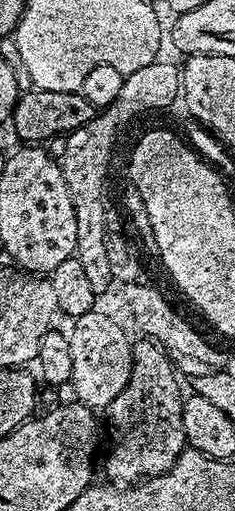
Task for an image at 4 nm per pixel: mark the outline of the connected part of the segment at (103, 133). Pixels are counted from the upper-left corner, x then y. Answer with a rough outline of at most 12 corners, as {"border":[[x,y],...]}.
{"border":[[180,67],[125,75],[111,104],[64,139],[59,163],[79,260],[99,296],[114,279],[105,180],[121,132],[180,97]]}

